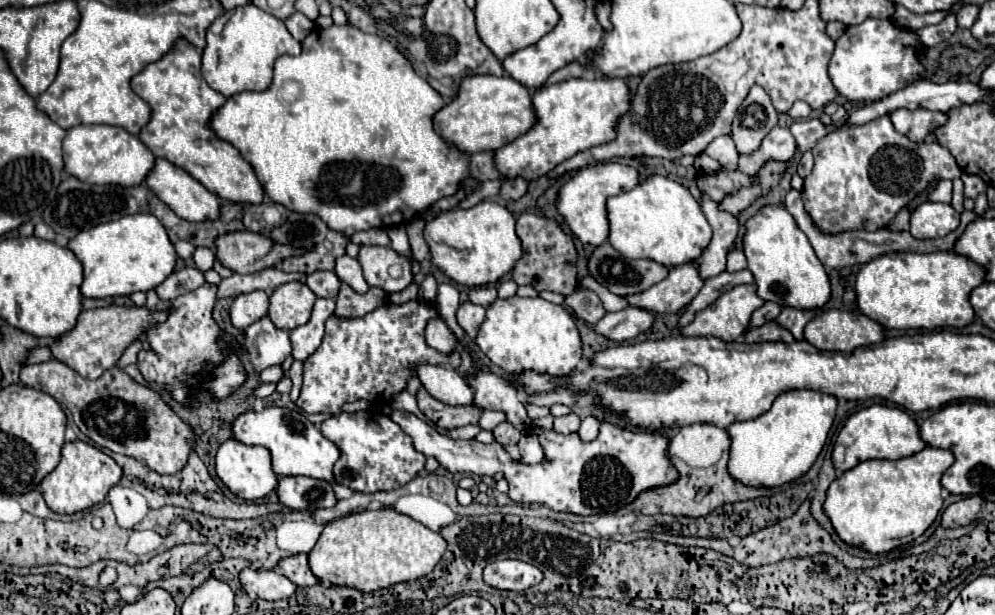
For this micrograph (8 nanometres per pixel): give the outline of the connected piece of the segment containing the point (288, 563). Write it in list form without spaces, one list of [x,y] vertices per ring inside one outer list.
[[[294,554],[288,558],[282,558],[278,562],[278,570],[296,586],[312,586],[318,582],[314,574],[308,568],[308,556],[306,554]]]

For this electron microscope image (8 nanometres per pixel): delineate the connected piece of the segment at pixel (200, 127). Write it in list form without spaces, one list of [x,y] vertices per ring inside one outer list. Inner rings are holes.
[[[178,40],[166,58],[146,66],[132,78],[132,90],[152,108],[152,118],[142,128],[140,140],[152,150],[154,156],[186,170],[222,200],[262,204],[264,188],[252,164],[246,162],[230,142],[218,138],[210,128],[214,112],[224,106],[226,98],[206,84],[200,74],[200,66],[202,54],[186,40]]]

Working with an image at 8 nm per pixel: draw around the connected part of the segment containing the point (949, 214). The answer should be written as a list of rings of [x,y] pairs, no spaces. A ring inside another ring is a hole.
[[[922,202],[910,218],[910,234],[918,240],[946,236],[960,226],[960,214],[950,204]]]

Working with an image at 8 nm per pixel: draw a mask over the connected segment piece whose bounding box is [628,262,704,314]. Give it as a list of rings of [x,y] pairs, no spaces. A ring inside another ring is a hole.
[[[694,262],[676,266],[670,270],[670,274],[654,284],[646,294],[634,294],[634,298],[628,298],[630,306],[646,308],[650,312],[680,312],[704,286],[704,278],[700,276],[700,268]]]

